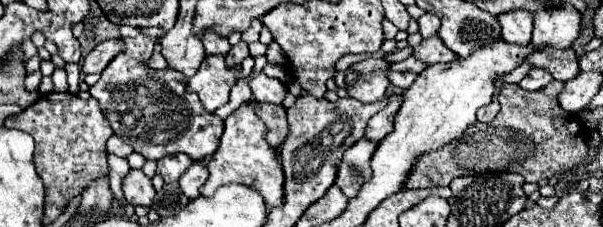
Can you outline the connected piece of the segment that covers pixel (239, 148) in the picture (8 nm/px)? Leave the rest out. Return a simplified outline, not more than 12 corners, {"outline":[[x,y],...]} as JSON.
{"outline":[[254,102],[224,120],[200,194],[236,182],[284,204],[280,154]]}

